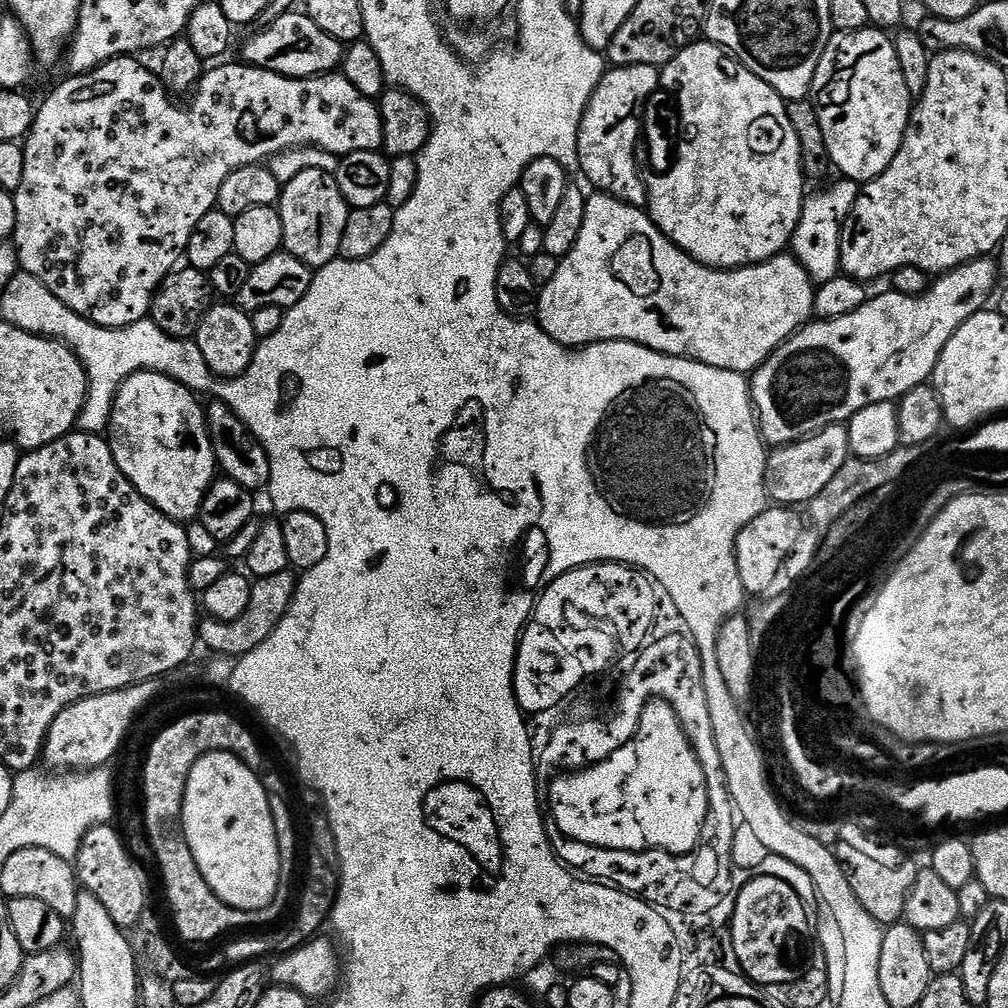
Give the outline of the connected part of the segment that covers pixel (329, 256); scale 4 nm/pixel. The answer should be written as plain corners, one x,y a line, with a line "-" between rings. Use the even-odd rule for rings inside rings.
320,169
303,170
296,178
283,185
278,211
282,218
283,251
298,258
298,262
315,270
340,256
342,230
346,230
350,209
344,201
335,175
324,173

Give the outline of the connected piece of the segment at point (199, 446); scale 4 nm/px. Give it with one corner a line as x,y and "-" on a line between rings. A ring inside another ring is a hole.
136,372
130,378
126,378
126,382
122,382
122,386
118,390
118,394
114,398
114,410
112,417
106,429
106,439
110,450
114,454
114,462
118,466
118,470
122,470
122,474
131,482
138,490
138,494
142,494
142,498
146,498
153,506
170,519
177,522
195,521
200,515
200,507
206,498
206,494
210,490
212,481
217,479
218,465
216,455
214,454
214,446
212,439
208,433
208,417
206,415
205,405
199,404
197,393
192,392
186,386
179,384
177,380
172,380
168,376
163,376
157,372

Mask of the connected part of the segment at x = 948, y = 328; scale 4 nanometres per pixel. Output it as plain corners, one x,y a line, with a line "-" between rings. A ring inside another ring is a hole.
936,282
929,283
928,288
921,292
919,296
885,290
881,296
873,295
861,308
854,310
854,314
846,314
842,318
834,318
833,320
817,319
815,322
805,324
785,344
780,345
774,355
770,356
763,366
756,369
750,380
752,406
756,410
760,434
764,438
765,445
783,446
793,444
812,436
816,432
820,432
831,424
847,425
848,420
854,418
854,414
858,414
858,410
866,410
866,406
874,406
874,402
886,402
887,400
895,402
910,390
914,390
918,385
929,383
934,366
938,362
946,342
950,342
950,338
958,330
958,326
962,326
962,322
966,322
974,314
985,311
989,307
993,291
993,285
988,284
936,284

